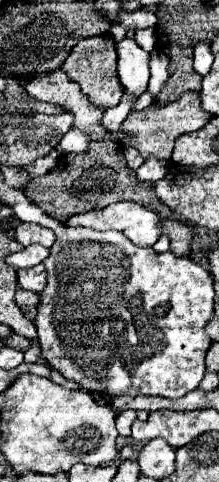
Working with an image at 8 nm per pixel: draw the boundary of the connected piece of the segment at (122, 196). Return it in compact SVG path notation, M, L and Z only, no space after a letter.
M104 138L100 142L98 140L90 142L90 150L86 154L62 156L58 166L52 172L34 178L26 186L24 194L28 196L30 202L38 204L42 212L46 212L48 216L52 216L58 222L66 222L74 214L104 208L106 204L124 202L124 200L138 202L144 208L152 210L160 216L180 220L180 216L172 214L172 210L162 200L158 200L158 196L154 196L150 182L138 182L136 172L126 164L124 146L110 138Z

